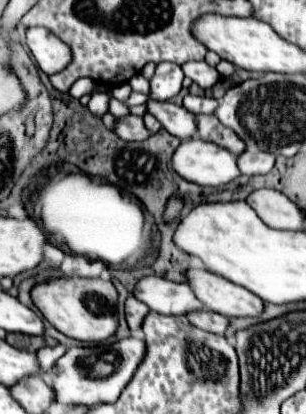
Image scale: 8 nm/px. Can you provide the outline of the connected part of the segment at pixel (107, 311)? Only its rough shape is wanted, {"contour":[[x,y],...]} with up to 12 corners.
{"contour":[[57,278],[31,290],[65,336],[105,342],[117,290],[101,278]]}

